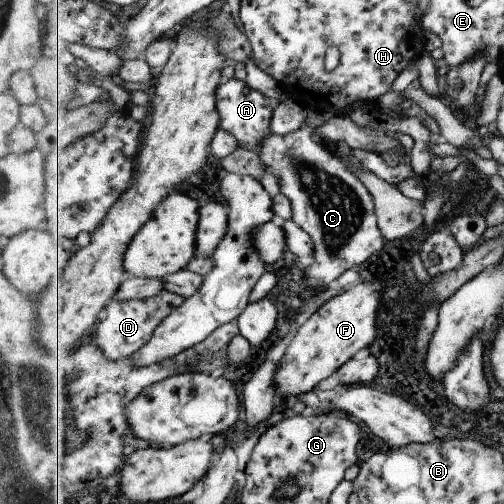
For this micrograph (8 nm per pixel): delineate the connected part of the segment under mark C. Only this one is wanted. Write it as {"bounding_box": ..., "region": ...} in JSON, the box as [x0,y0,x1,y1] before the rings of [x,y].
{"bounding_box":[259,125,385,286],"region":[[[305,125],[285,136],[271,132],[263,140],[262,152],[259,152],[259,156],[262,156],[261,160],[265,164],[266,172],[275,174],[279,179],[281,193],[291,199],[292,219],[313,238],[315,254],[306,269],[306,276],[313,286],[331,284],[349,268],[357,270],[365,260],[383,250],[385,240],[383,240],[382,229],[379,228],[374,196],[366,184],[363,184],[363,181],[343,164],[338,154],[332,153],[322,141],[314,138],[314,128]]]}

